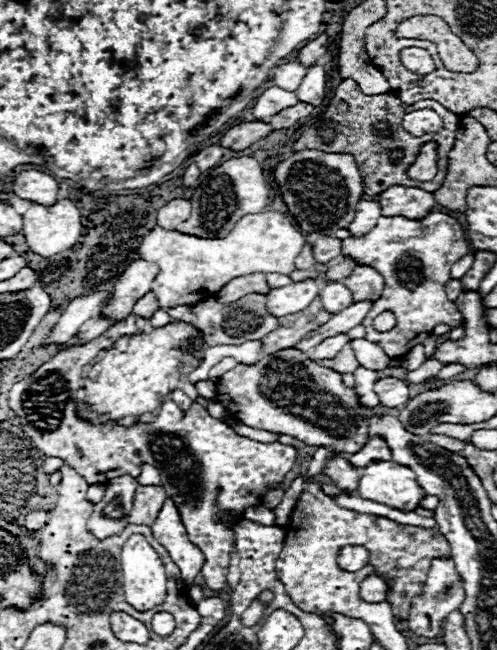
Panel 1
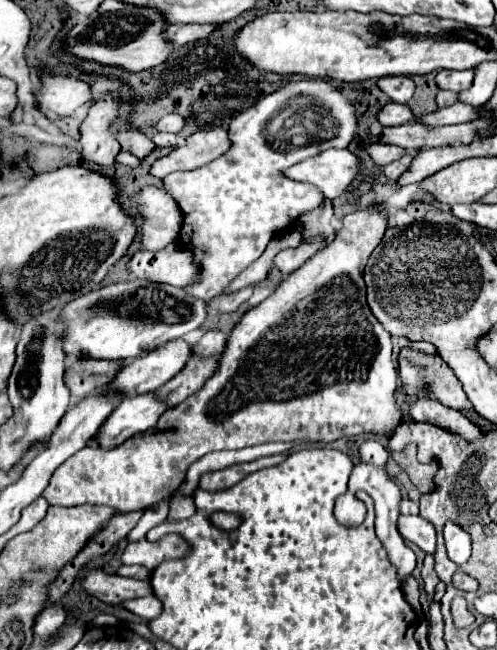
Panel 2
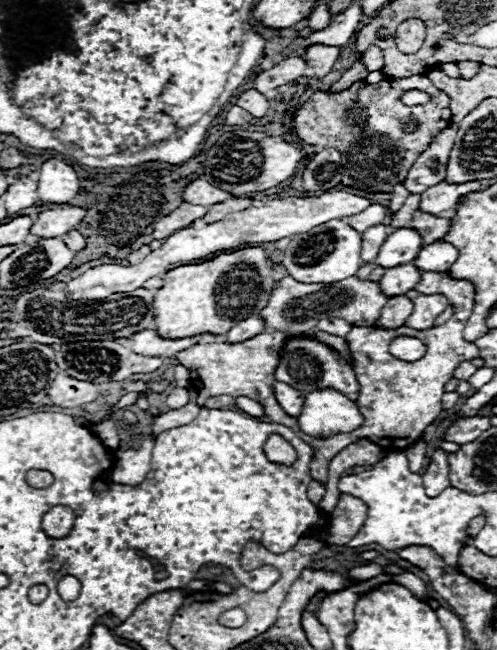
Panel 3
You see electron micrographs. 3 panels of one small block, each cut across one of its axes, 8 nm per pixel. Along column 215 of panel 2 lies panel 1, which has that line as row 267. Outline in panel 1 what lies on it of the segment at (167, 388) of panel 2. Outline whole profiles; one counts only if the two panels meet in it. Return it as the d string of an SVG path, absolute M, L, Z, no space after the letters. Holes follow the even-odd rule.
M356 266L354 272L342 280L354 296L354 302L358 300L376 300L380 298L384 290L384 278L380 272L376 272L370 266Z

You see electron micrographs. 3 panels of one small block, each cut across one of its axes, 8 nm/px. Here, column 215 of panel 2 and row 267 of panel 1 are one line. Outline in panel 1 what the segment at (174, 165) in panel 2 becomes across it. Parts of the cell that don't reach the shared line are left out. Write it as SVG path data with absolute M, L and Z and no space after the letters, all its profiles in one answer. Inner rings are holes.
M146 260L132 262L118 278L112 298L108 298L102 314L106 318L116 316L116 320L122 320L124 316L128 316L136 300L140 300L146 292L150 292L150 286L156 274L158 274L158 264L146 262Z

